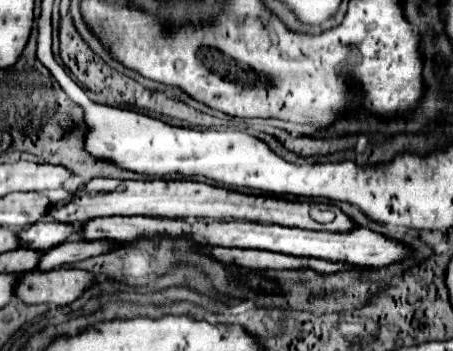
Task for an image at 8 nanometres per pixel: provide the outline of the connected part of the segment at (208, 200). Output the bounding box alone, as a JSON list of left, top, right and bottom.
[47,178,355,232]

